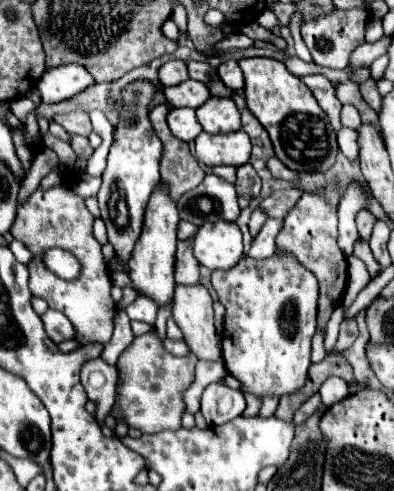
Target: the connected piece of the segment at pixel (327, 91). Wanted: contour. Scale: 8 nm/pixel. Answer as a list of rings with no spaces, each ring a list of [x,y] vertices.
[[[309,74],[309,76],[299,76],[299,78],[307,84],[307,88],[309,88],[309,90],[313,92],[313,96],[317,98],[319,106],[327,112],[327,116],[329,116],[331,124],[335,126],[335,130],[339,130],[339,128],[341,128],[341,120],[339,120],[341,102],[339,102],[337,96],[335,96],[333,84],[331,84],[325,76],[321,76],[321,74]]]

